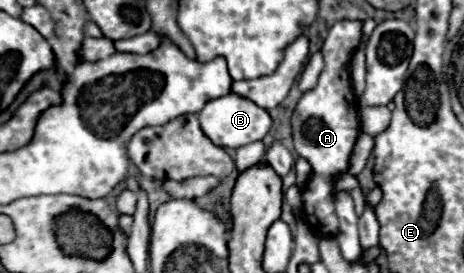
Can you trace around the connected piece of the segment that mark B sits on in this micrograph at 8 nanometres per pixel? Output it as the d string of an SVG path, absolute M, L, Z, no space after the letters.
M228 94L222 96L218 100L210 100L200 112L198 112L198 120L202 126L202 132L218 146L224 148L240 148L244 144L262 140L268 130L272 128L272 116L268 110L256 106L252 100L248 98L240 98L238 94Z

